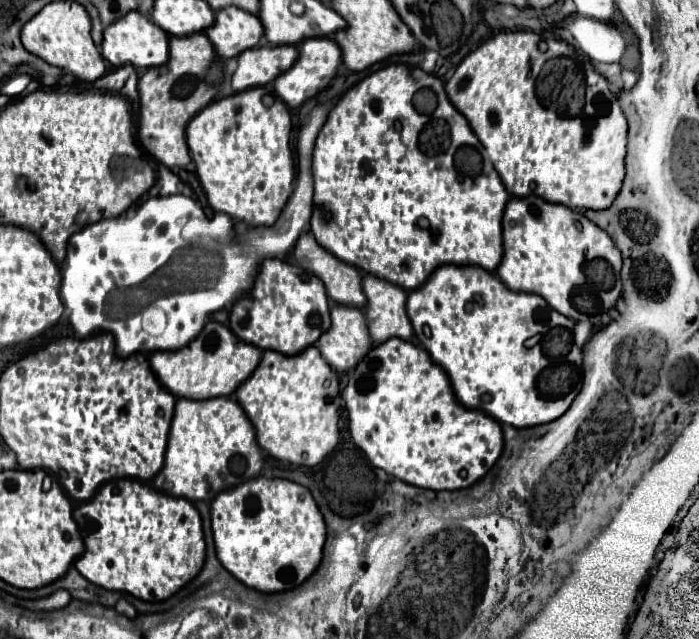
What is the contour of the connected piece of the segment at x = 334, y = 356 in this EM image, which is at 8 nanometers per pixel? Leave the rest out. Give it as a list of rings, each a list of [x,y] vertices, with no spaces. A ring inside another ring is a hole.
[[[333,305],[331,327],[315,345],[335,371],[353,369],[371,349],[363,311],[349,305]]]

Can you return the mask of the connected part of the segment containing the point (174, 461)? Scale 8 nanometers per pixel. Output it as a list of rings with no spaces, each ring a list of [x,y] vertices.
[[[215,397],[205,401],[179,399],[169,429],[165,463],[155,475],[153,485],[161,493],[205,501],[217,497],[223,489],[235,487],[261,473],[263,457],[255,441],[255,429],[237,401]]]

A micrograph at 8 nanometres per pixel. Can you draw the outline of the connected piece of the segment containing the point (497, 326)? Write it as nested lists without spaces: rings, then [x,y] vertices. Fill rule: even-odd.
[[[441,265],[441,267],[437,267],[437,269],[429,275],[429,279],[425,281],[425,285],[421,285],[421,287],[409,291],[409,295],[407,295],[407,315],[409,315],[411,325],[413,325],[413,329],[415,329],[415,337],[417,337],[419,343],[425,347],[425,351],[433,357],[433,363],[437,363],[437,365],[441,365],[441,369],[445,369],[445,373],[447,373],[447,377],[449,377],[449,381],[451,381],[451,385],[453,385],[455,397],[457,397],[465,407],[469,407],[469,409],[481,409],[481,411],[489,413],[491,417],[495,417],[495,419],[501,421],[501,423],[507,423],[507,425],[513,425],[513,427],[533,427],[533,425],[549,423],[549,421],[561,417],[561,415],[569,409],[571,401],[575,399],[575,395],[577,395],[579,389],[581,389],[581,359],[579,359],[579,355],[571,357],[573,341],[569,339],[569,335],[571,335],[571,329],[573,329],[573,321],[567,319],[567,317],[563,317],[563,315],[557,313],[555,309],[551,309],[551,307],[547,305],[547,301],[545,301],[543,297],[537,297],[535,293],[517,293],[517,291],[507,289],[507,287],[499,281],[497,275],[493,275],[493,273],[489,273],[489,271],[481,269],[481,267],[473,267],[473,265],[465,265],[465,267],[459,267],[459,265]],[[423,325],[427,325],[427,327],[431,329],[431,335],[429,335],[429,337],[423,333],[423,329],[421,329]],[[557,327],[561,329],[561,337],[567,339],[567,341],[563,341],[563,339],[561,339],[561,341],[549,341],[549,339],[547,339],[549,333],[551,333],[553,329],[557,329]],[[537,333],[543,335],[543,341],[541,341],[539,345],[531,347],[531,349],[525,347],[525,341],[527,341],[529,337],[533,337],[533,335],[537,335]]]

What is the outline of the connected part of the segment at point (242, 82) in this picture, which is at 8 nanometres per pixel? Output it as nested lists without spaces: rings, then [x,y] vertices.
[[[295,45],[253,47],[237,57],[237,69],[231,77],[233,91],[261,87],[287,71],[297,59]]]

